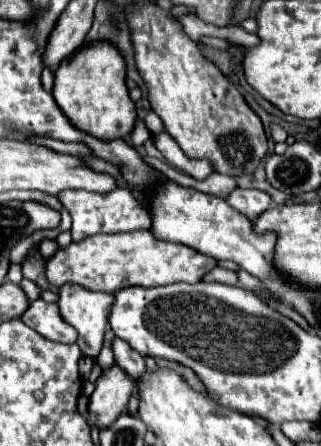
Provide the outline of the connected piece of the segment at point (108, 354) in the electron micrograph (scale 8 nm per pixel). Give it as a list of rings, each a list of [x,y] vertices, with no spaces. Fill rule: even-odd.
[[[109,328],[106,330],[106,338],[104,338],[104,348],[102,348],[102,352],[98,354],[98,358],[96,358],[96,362],[98,362],[98,366],[102,368],[102,370],[106,370],[108,366],[112,366],[114,364],[114,354],[112,354],[112,348],[110,348],[110,342],[114,340],[114,336],[112,336],[112,330]]]

